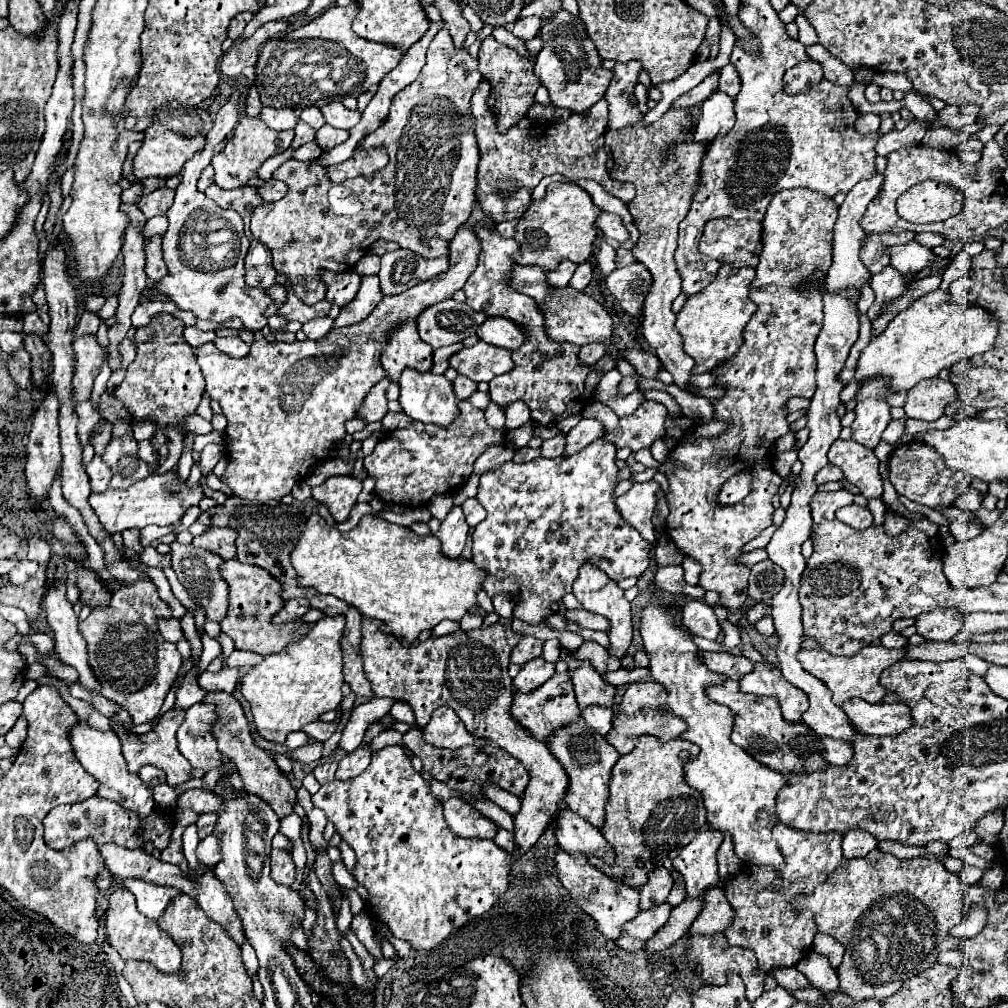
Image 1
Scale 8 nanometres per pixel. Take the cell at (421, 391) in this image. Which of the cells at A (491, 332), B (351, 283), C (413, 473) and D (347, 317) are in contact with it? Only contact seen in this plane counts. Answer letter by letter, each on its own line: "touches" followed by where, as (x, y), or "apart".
A: apart
B: apart
C: touches (438, 424)
D: apart

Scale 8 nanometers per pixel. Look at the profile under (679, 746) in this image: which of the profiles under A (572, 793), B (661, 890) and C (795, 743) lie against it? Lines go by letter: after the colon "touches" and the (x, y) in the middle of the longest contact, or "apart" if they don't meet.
A: touches (608, 790)
B: touches (648, 874)
C: apart

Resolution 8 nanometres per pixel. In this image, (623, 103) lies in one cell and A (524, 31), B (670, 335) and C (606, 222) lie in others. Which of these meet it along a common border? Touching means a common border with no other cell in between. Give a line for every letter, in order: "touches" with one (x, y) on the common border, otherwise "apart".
A: apart
B: touches (624, 127)
C: apart

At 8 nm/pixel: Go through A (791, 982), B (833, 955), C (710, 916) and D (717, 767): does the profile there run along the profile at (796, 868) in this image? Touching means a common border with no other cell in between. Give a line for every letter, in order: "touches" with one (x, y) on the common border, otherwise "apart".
A: touches (781, 966)
B: touches (812, 941)
C: touches (730, 907)
D: touches (778, 849)

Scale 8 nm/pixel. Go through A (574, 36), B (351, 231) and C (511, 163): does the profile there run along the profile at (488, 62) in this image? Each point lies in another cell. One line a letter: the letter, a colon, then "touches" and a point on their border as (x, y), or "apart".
A: touches (535, 59)
B: touches (478, 70)
C: touches (493, 113)

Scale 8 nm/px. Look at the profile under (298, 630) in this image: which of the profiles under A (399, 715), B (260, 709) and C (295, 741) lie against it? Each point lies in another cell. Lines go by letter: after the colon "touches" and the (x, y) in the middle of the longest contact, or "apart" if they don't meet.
A: apart
B: touches (289, 643)
C: apart

